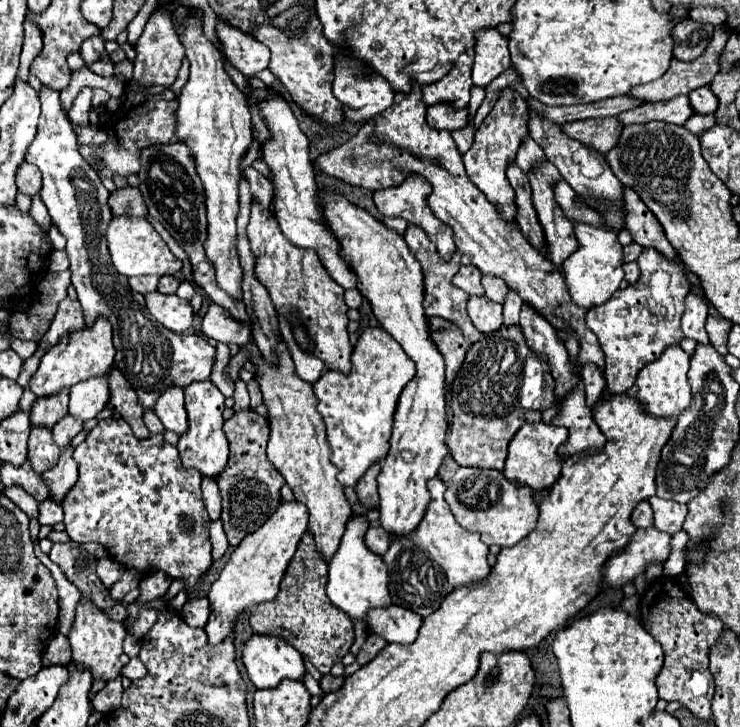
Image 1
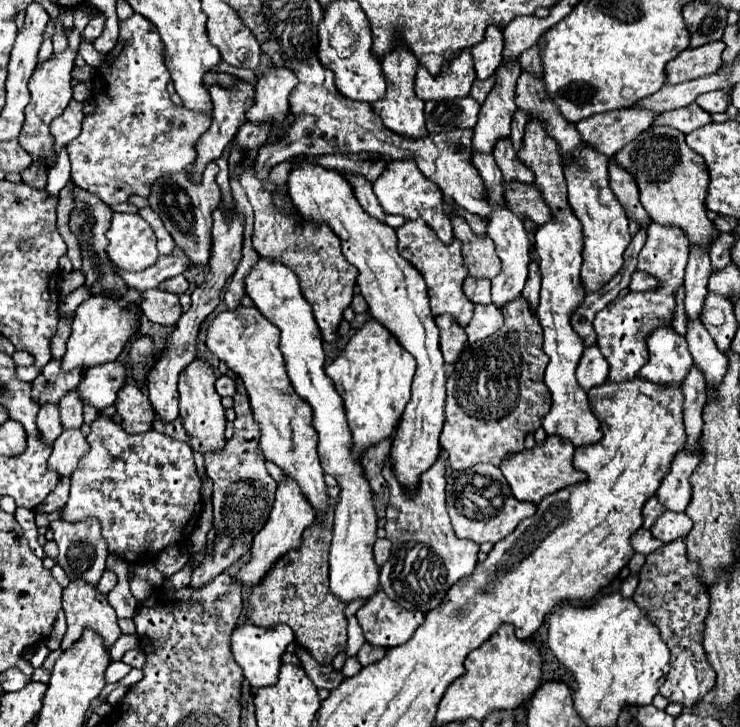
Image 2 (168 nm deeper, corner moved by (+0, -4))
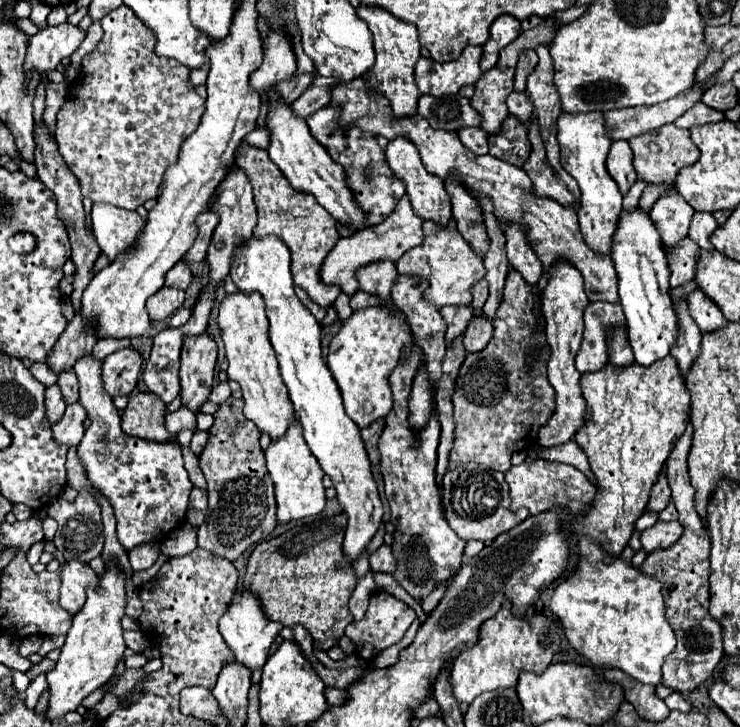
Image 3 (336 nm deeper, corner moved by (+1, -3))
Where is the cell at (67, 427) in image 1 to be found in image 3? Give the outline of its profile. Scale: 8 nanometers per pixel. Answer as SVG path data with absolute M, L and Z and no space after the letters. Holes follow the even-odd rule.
M65 370L63 374L59 374L57 384L59 384L67 404L73 404L73 402L79 400L79 394L77 394L77 376L75 376L73 370Z

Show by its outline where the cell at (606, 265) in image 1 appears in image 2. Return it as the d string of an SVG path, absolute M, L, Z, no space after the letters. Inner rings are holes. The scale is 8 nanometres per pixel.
M582 147L574 155L574 163L570 163L564 169L566 185L568 185L568 203L582 223L582 235L584 235L584 263L582 263L582 285L586 295L600 291L616 273L620 271L624 263L624 251L630 243L628 233L628 217L614 197L614 193L608 187L608 157L590 149Z

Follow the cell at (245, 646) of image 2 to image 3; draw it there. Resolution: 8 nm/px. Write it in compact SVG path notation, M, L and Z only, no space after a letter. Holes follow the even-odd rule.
M245 588L235 592L235 596L233 596L229 608L227 608L227 612L219 618L219 632L225 638L227 646L233 650L237 662L245 664L251 670L261 668L265 664L265 660L269 656L269 648L275 642L275 638L277 638L277 634L279 634L281 628L283 626L279 622L273 622L273 620L269 620L265 616L259 598L255 598L255 594L249 592L249 590L245 590ZM235 622L241 622L241 624L235 626Z

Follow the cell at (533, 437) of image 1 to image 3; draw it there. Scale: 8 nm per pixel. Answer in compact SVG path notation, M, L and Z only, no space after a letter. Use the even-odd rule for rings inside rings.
M535 460L531 464L523 462L519 466L511 466L511 470L505 472L505 480L511 488L511 510L527 508L531 516L547 512L553 506L567 508L569 514L577 514L583 512L597 494L597 488L589 484L583 472L561 462L545 462L545 460Z

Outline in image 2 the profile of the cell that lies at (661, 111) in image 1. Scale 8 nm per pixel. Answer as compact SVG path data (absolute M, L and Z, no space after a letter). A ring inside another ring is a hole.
M690 103L688 107L680 107L680 109L656 115L654 125L668 125L668 127L674 127L674 129L678 129L682 133L692 133L694 129L704 127L710 121L712 121L710 113L700 109L696 103Z

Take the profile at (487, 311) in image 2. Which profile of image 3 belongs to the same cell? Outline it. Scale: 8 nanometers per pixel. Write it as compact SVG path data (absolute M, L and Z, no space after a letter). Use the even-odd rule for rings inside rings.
M477 314L467 330L465 330L465 336L463 336L463 346L467 352L477 352L477 350L483 350L487 346L487 342L491 340L493 336L493 324L491 320L483 318L483 314Z

